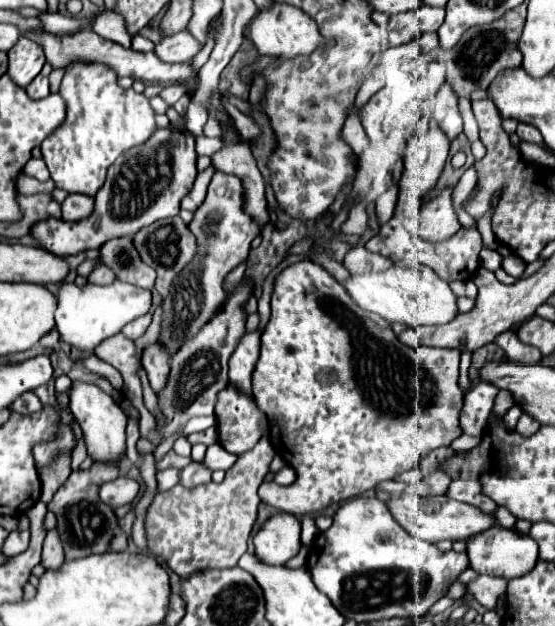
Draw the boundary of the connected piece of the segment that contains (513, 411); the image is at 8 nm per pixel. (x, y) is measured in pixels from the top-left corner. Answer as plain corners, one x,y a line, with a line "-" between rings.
513,405
503,417
505,426
510,430
514,430
522,413
523,411
519,406

